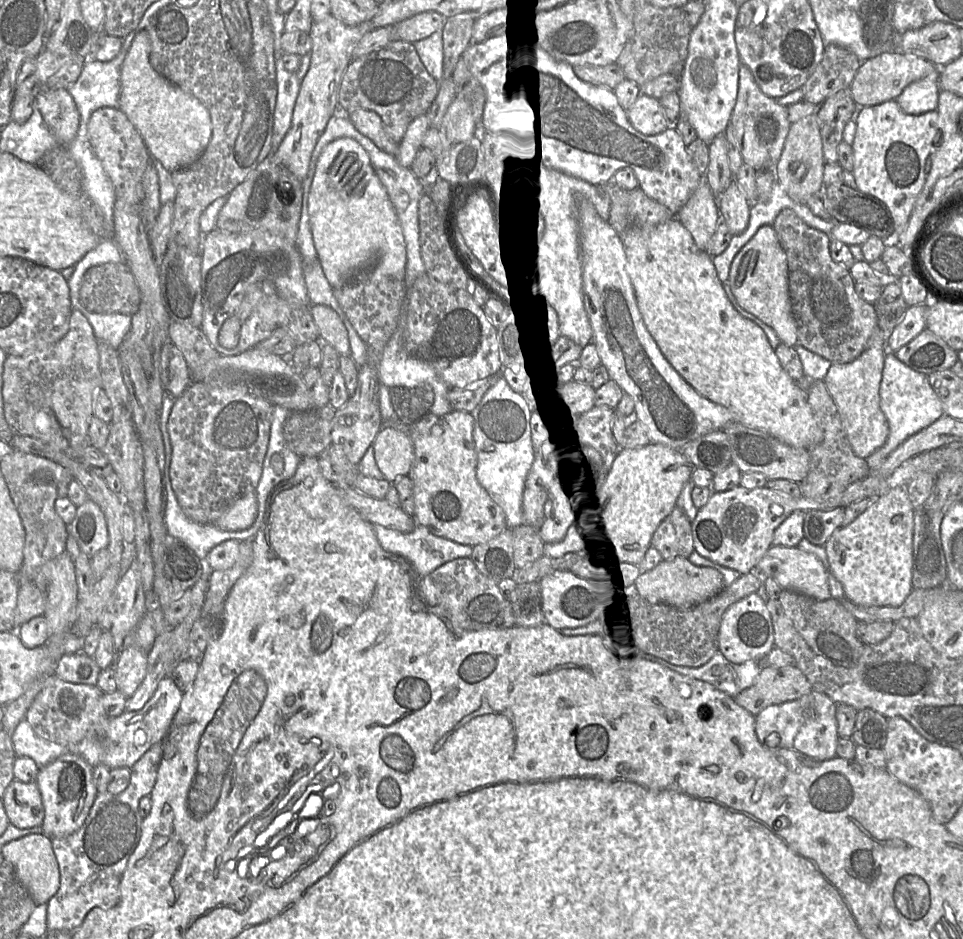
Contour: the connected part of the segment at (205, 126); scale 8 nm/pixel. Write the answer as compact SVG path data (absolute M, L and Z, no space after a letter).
M146 30L138 32L123 60L120 73L119 107L139 131L151 158L159 161L170 173L194 163L205 151L212 134L208 109L193 95L171 83L150 64L150 39Z

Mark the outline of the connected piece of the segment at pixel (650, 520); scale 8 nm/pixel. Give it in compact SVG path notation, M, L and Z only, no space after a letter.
M662 444L618 448L593 499L576 521L579 530L589 543L597 544L618 559L639 564L651 546L654 531L676 507L681 490L691 480L693 469L681 450Z

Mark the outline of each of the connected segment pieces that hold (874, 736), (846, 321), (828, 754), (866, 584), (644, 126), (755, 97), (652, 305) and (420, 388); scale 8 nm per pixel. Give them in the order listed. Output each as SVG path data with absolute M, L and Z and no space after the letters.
M864 708L857 711L855 727L850 737L856 745L882 748L887 738L888 718L881 713Z
M789 208L781 210L772 227L787 257L798 344L833 364L852 362L868 347L875 328L880 329L874 306L856 293L850 270L832 259L830 235L807 225Z
M811 691L796 700L767 706L755 716L755 733L766 748L792 749L815 760L828 760L837 756L836 708L829 696Z
M907 486L895 487L876 497L868 508L847 526L841 526L823 545L832 575L842 584L845 598L866 607L897 607L913 590L914 511Z
M642 93L626 112L631 125L646 136L660 134L670 126L659 101Z
M740 64L737 100L729 124L739 143L743 163L756 171L773 169L781 155L791 126L788 107L778 104L773 98L765 95L744 64Z
M674 217L652 229L630 227L620 234L620 239L626 254L627 273L634 289L637 306L641 313L643 322L664 357L682 376L682 378L700 395L714 403L726 407L733 414L735 421L740 422L749 428L766 432L782 442L798 448L809 449L810 447L820 443L823 439L823 431L818 425L812 408L807 401L807 392L803 390L800 387L800 384L796 383L796 381L794 381L782 368L764 331L756 323L743 317L733 307L722 287L720 279L718 278L716 269L712 262L712 256L707 251L698 248L689 231L680 223L677 217Z
M424 382L410 388L390 387L389 392L394 411L404 424L413 424L429 413L434 401L432 386Z

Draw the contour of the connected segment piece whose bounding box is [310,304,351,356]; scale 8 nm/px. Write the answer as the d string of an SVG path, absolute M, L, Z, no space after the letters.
M323 304L311 305L310 312L322 342L333 346L341 356L351 356L348 332L338 314Z

